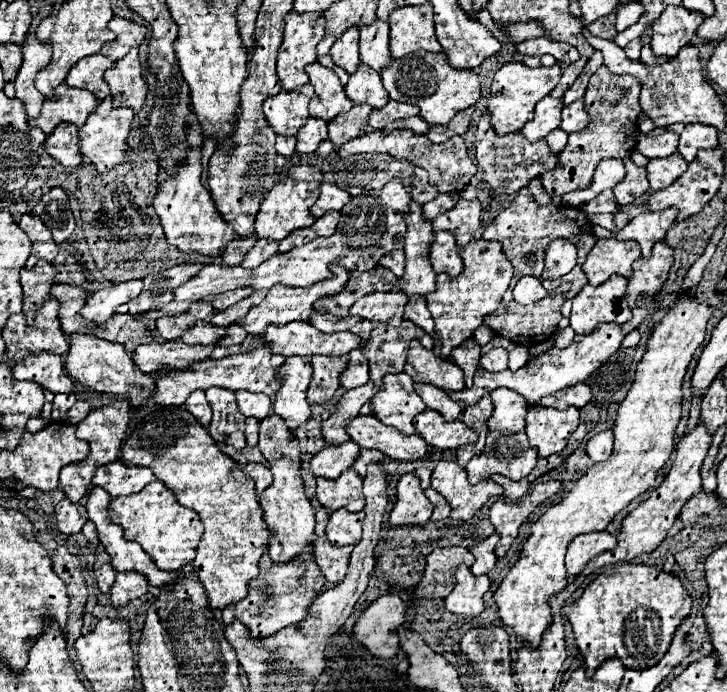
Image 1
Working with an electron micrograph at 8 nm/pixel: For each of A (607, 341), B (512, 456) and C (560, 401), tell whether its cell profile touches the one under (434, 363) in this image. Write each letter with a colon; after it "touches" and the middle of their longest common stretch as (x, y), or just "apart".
A: touches (456, 391)
B: apart
C: apart

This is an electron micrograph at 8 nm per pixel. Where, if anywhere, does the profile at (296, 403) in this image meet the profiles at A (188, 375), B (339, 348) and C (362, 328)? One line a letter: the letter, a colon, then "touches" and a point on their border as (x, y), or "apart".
A: touches (278, 377)
B: touches (297, 355)
C: apart

